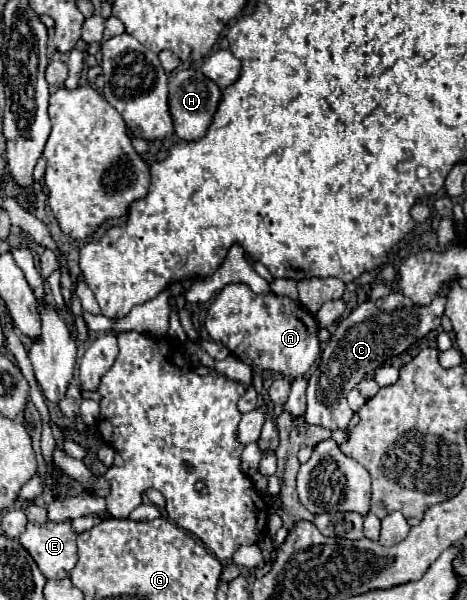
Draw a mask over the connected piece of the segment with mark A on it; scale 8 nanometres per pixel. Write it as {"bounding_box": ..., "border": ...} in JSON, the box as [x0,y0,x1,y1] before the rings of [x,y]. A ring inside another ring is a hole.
{"bounding_box":[206,282,320,380],"border":[[[242,282],[228,284],[216,294],[216,298],[208,310],[208,316],[206,316],[206,330],[214,342],[222,342],[236,358],[240,358],[248,366],[258,368],[258,370],[272,370],[290,380],[304,376],[320,354],[318,324],[314,320],[314,314],[304,310],[304,306],[300,302],[296,302],[288,296],[278,296],[274,292],[266,294],[266,296],[254,294],[248,288],[248,284],[242,284]]]}

